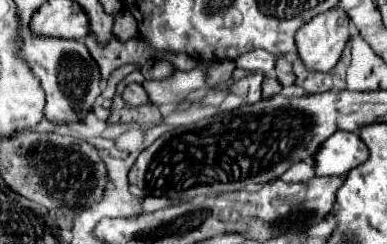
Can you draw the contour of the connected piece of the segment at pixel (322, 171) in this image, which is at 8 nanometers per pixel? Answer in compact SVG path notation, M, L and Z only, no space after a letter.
M335 132L315 154L315 176L343 176L367 158L369 150L357 132Z

